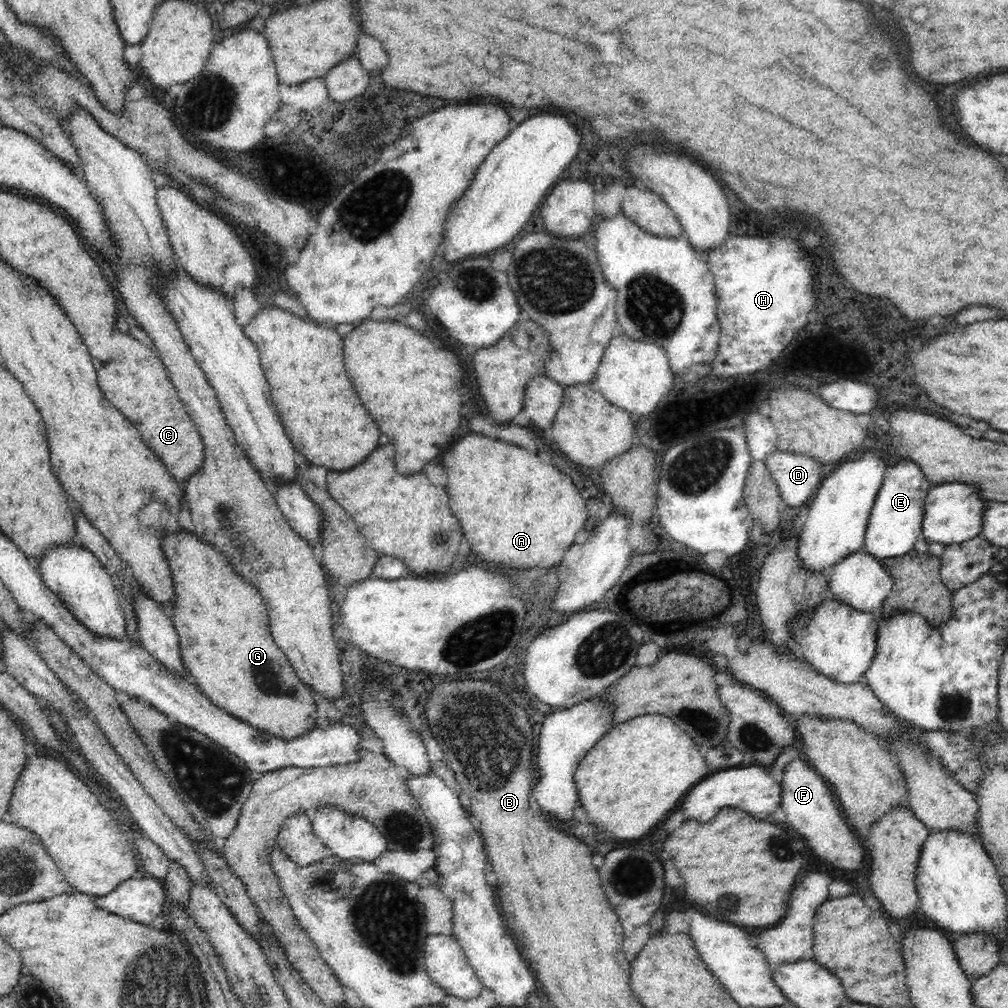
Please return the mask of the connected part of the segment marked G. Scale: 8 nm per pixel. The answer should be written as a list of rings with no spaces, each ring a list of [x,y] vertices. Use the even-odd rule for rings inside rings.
[[[164,528],[160,537],[174,587],[174,604],[168,608],[168,614],[178,633],[182,663],[194,677],[199,690],[214,706],[245,721],[252,728],[284,740],[292,740],[294,736],[306,734],[310,728],[314,728],[320,722],[316,693],[298,679],[286,653],[274,642],[268,609],[255,585],[240,576],[222,553],[200,540],[195,533],[187,532],[184,528],[178,532]]]

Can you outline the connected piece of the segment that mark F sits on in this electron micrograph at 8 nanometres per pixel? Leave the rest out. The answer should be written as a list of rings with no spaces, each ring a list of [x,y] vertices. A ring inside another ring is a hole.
[[[790,760],[784,767],[780,804],[786,815],[786,822],[806,838],[812,852],[818,858],[846,870],[858,870],[866,864],[869,854],[860,837],[849,826],[844,812],[832,789],[804,760]]]

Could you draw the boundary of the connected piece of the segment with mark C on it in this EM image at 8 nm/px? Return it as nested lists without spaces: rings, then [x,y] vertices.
[[[115,328],[114,340],[118,342],[118,352],[112,360],[98,368],[98,382],[106,400],[120,410],[126,420],[134,422],[140,430],[144,444],[165,464],[177,482],[186,484],[187,480],[202,468],[204,443],[197,426],[186,413],[176,387],[164,369],[162,360],[154,352],[132,335]]]

